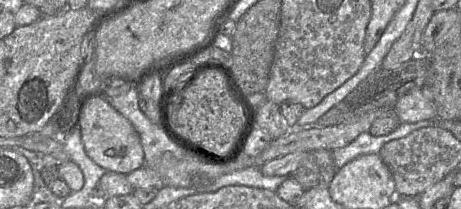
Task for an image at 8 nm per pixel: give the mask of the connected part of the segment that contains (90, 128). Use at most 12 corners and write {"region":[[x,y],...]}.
{"region":[[102,95],[85,99],[78,128],[106,172],[144,166],[139,134]]}

